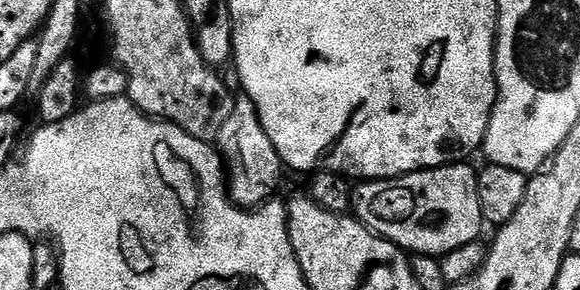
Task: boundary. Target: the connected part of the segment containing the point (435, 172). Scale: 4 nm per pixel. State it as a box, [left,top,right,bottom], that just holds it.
[353,161,484,256]

